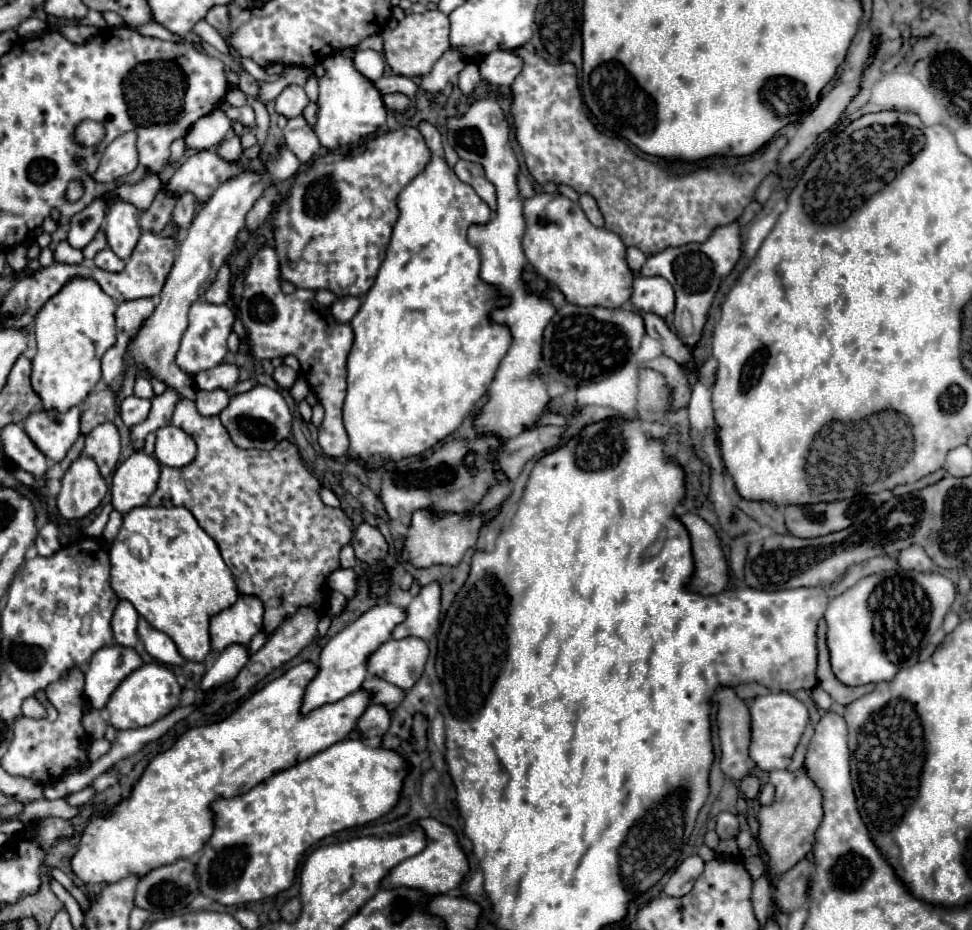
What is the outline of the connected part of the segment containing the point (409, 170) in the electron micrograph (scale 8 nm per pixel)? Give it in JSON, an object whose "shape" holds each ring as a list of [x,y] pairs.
{"shape":[[[412,126],[378,134],[366,140],[360,148],[352,148],[348,152],[314,158],[302,172],[296,174],[286,200],[276,208],[272,218],[274,246],[280,258],[280,280],[286,280],[296,288],[326,288],[338,298],[364,298],[376,280],[380,264],[384,262],[392,226],[400,216],[398,194],[426,168],[430,158],[430,148],[426,146],[422,134]]]}

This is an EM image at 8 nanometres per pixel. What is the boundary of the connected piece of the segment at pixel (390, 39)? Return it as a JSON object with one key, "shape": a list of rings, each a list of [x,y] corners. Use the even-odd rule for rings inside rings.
{"shape":[[[428,10],[424,14],[408,14],[396,28],[384,30],[384,58],[390,68],[400,76],[424,76],[432,70],[434,62],[450,48],[448,42],[448,16],[440,10]]]}

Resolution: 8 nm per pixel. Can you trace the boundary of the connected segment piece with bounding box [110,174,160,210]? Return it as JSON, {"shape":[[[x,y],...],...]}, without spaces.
{"shape":[[[148,174],[140,184],[122,184],[122,186],[118,186],[114,192],[110,192],[110,196],[124,198],[130,204],[134,204],[138,210],[146,210],[152,204],[158,188],[160,188],[158,174]]]}

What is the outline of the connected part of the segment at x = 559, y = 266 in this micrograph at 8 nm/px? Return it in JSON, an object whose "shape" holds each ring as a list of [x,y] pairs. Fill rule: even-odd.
{"shape":[[[538,192],[524,200],[524,216],[526,234],[522,246],[526,260],[536,274],[558,288],[570,304],[620,308],[630,300],[634,274],[626,264],[624,242],[614,232],[592,226],[580,204],[560,192]]]}

